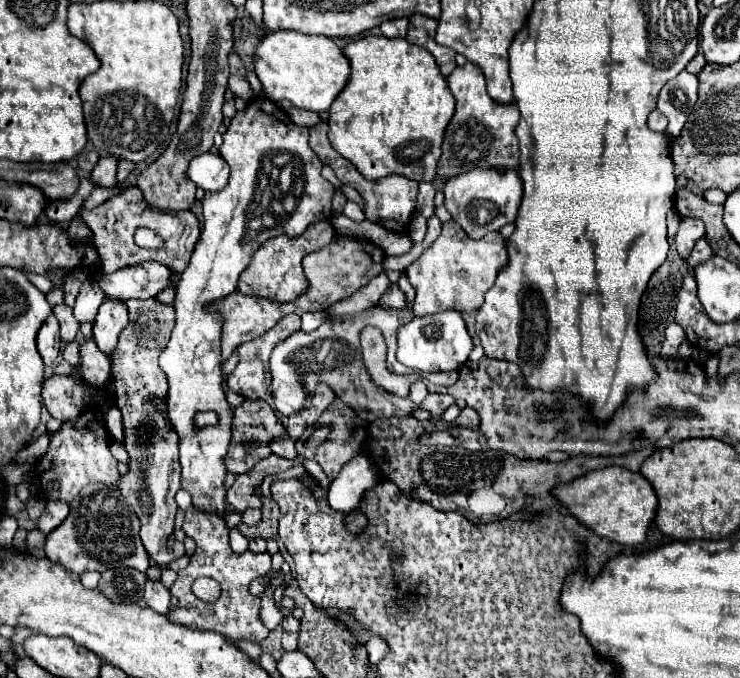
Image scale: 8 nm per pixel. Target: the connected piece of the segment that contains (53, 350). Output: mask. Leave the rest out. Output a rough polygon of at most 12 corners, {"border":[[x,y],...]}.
{"border":[[46,318],[38,332],[38,352],[52,366],[62,348],[58,320]]}

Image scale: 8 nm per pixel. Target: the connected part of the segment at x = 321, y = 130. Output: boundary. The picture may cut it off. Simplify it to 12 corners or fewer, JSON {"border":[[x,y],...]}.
{"border":[[328,124],[310,130],[310,148],[342,184],[364,198],[370,222],[400,224],[416,210],[418,182],[366,180],[330,144]]}

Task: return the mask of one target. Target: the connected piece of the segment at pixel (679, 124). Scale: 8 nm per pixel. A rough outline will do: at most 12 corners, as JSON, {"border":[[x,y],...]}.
{"border":[[682,70],[664,84],[658,110],[664,134],[680,136],[698,98],[698,78]]}

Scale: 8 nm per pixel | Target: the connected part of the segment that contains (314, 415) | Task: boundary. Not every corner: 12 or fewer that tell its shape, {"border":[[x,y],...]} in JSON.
{"border":[[318,384],[314,404],[302,418],[317,420],[332,402],[334,392]]}

